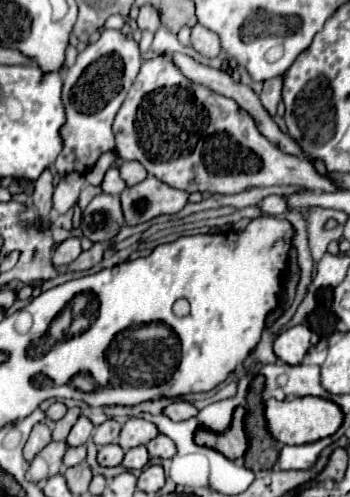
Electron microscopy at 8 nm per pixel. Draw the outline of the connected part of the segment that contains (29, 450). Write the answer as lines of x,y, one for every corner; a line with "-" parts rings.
44,422
36,424
36,426
32,428
32,432
30,432
30,438
28,438
26,446
24,446
24,458
30,462
50,440
52,440
52,430
50,430
50,426
44,424

